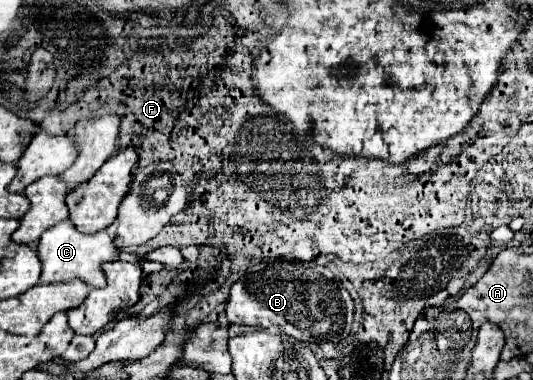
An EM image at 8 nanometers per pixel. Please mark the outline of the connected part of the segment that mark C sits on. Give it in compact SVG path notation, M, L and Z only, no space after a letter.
M70 218L62 220L62 224L56 224L54 228L48 228L38 244L38 256L42 262L42 280L40 282L58 282L58 280L70 280L70 278L80 278L90 286L102 288L106 286L106 276L102 272L102 264L110 260L118 260L120 248L116 246L114 238L108 236L106 230L94 232L94 234L84 234L70 224Z

